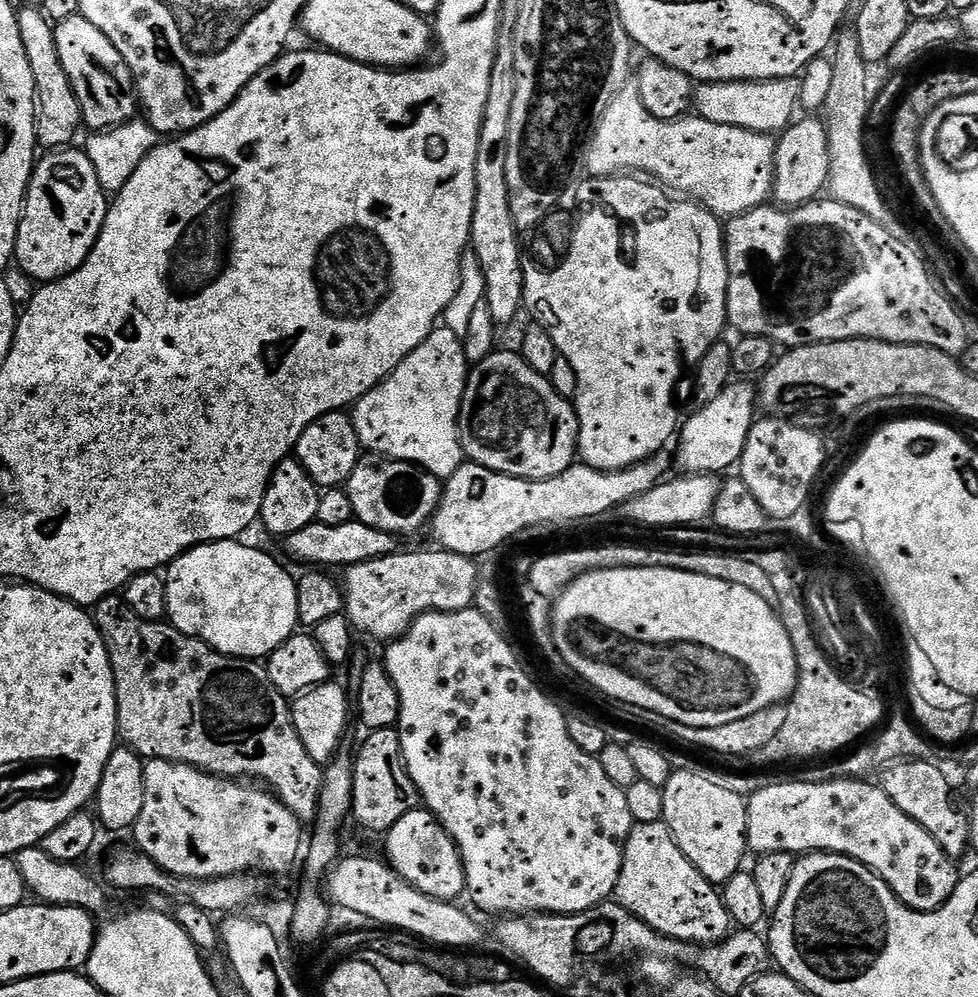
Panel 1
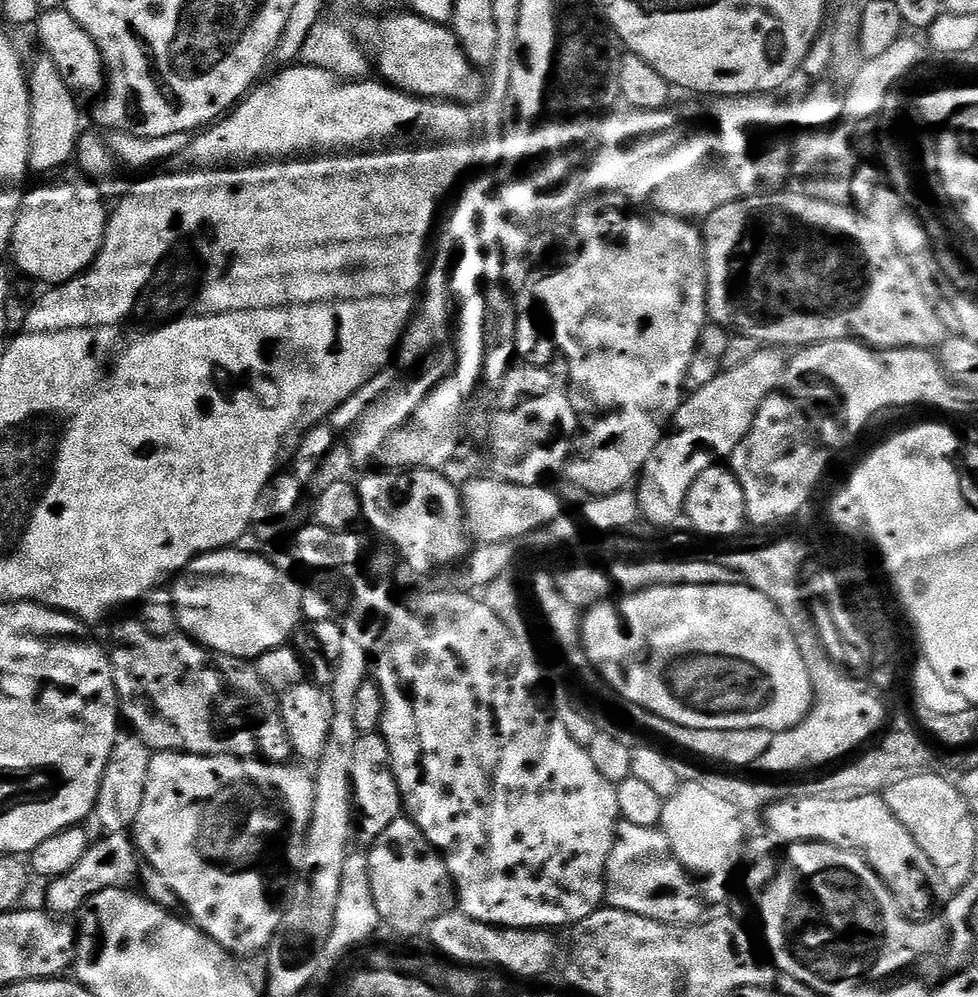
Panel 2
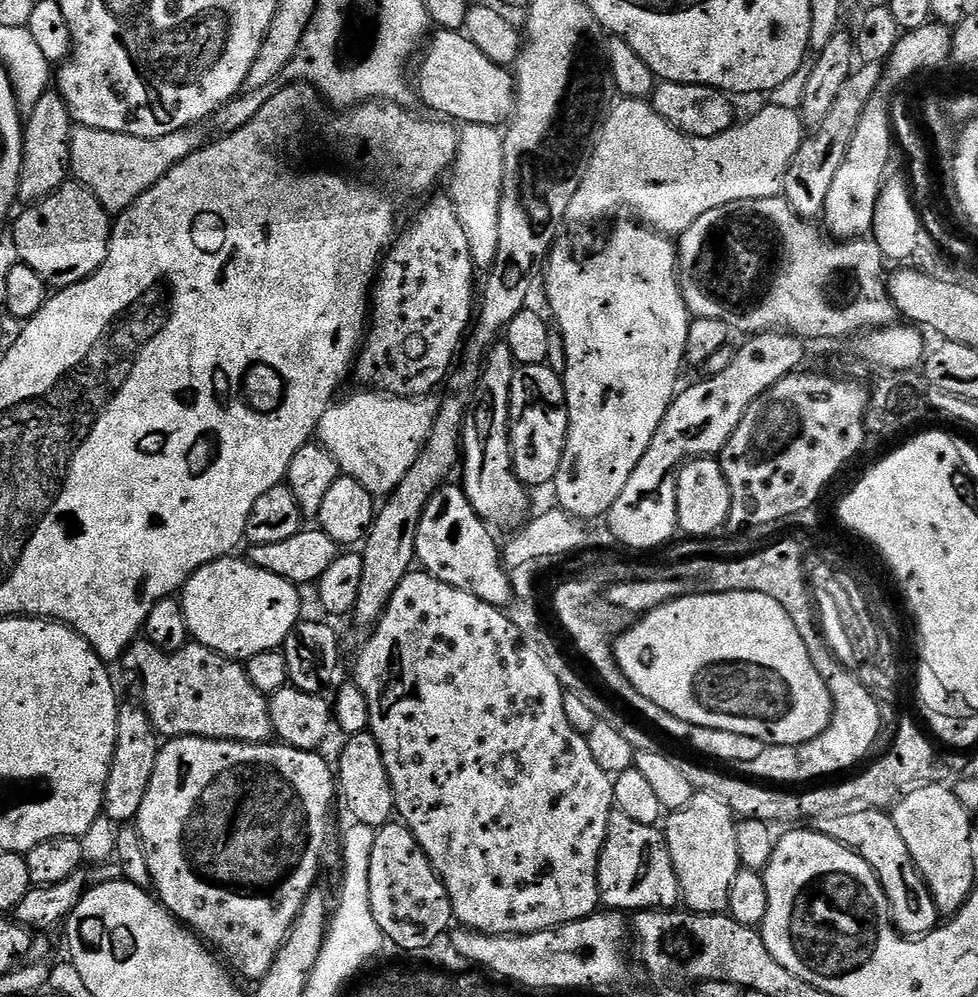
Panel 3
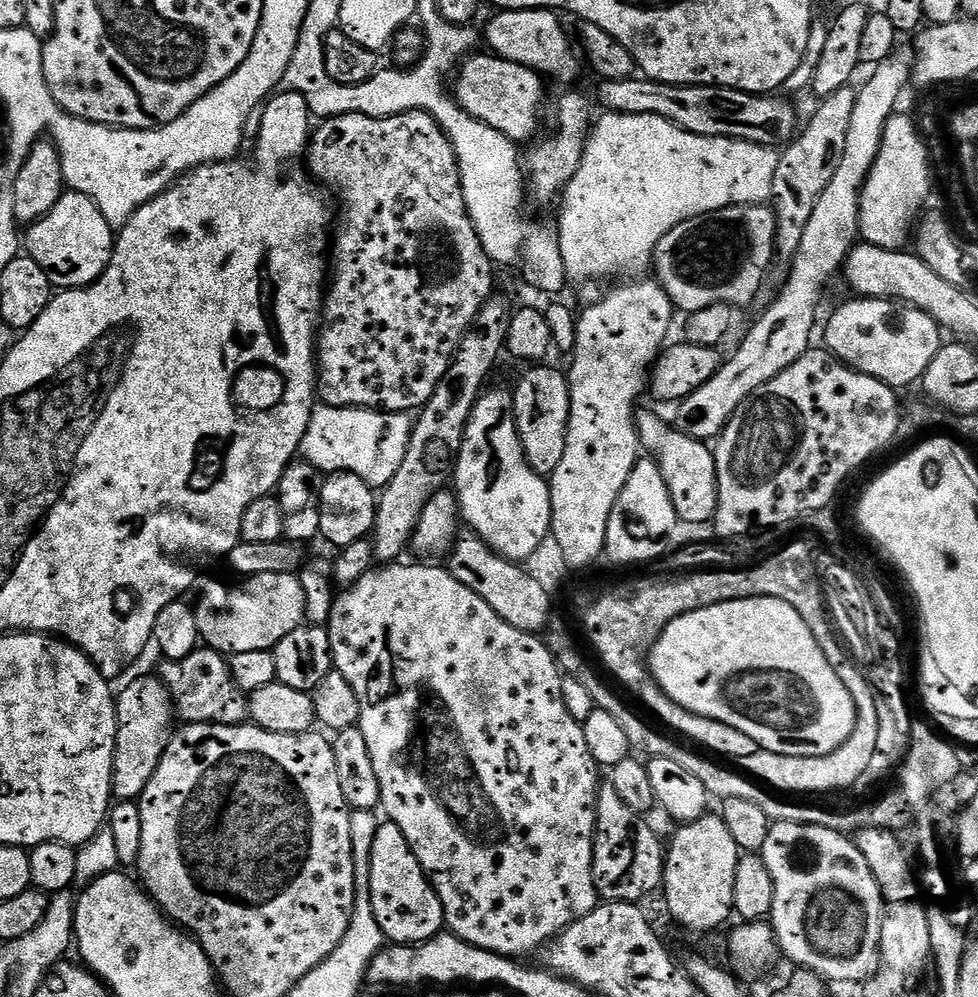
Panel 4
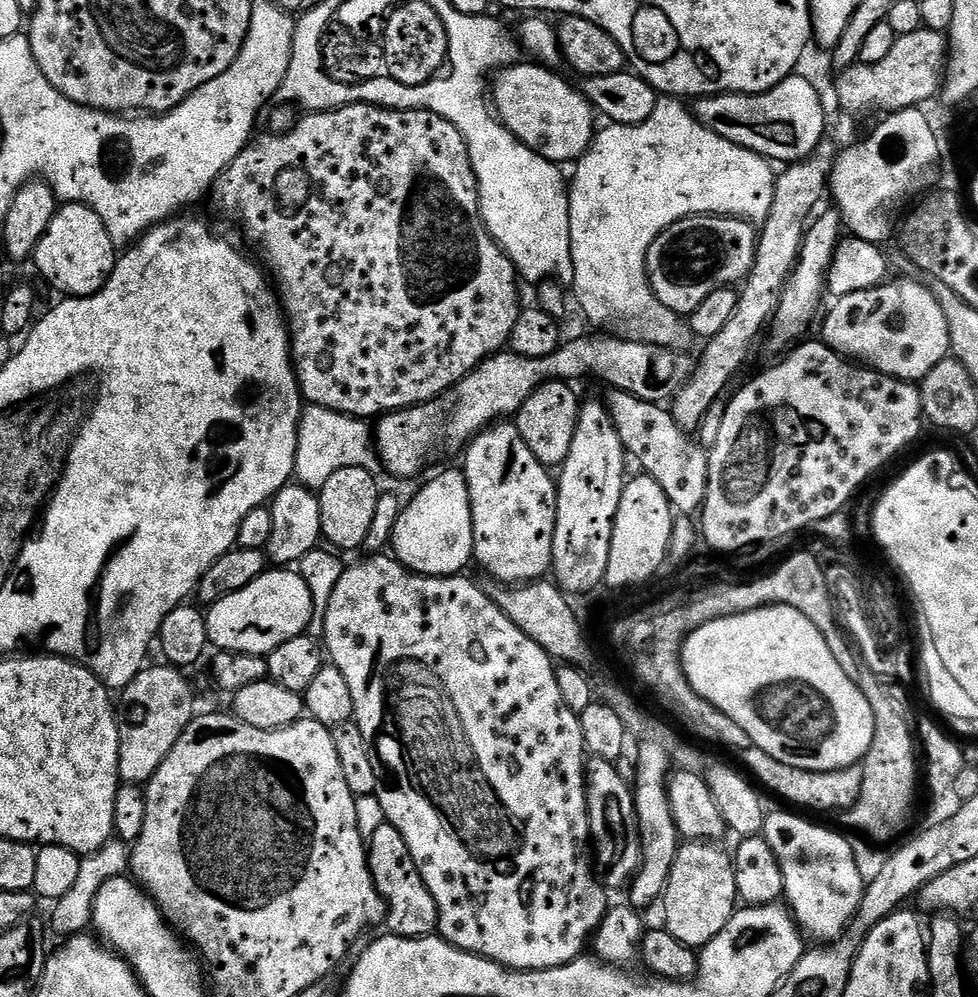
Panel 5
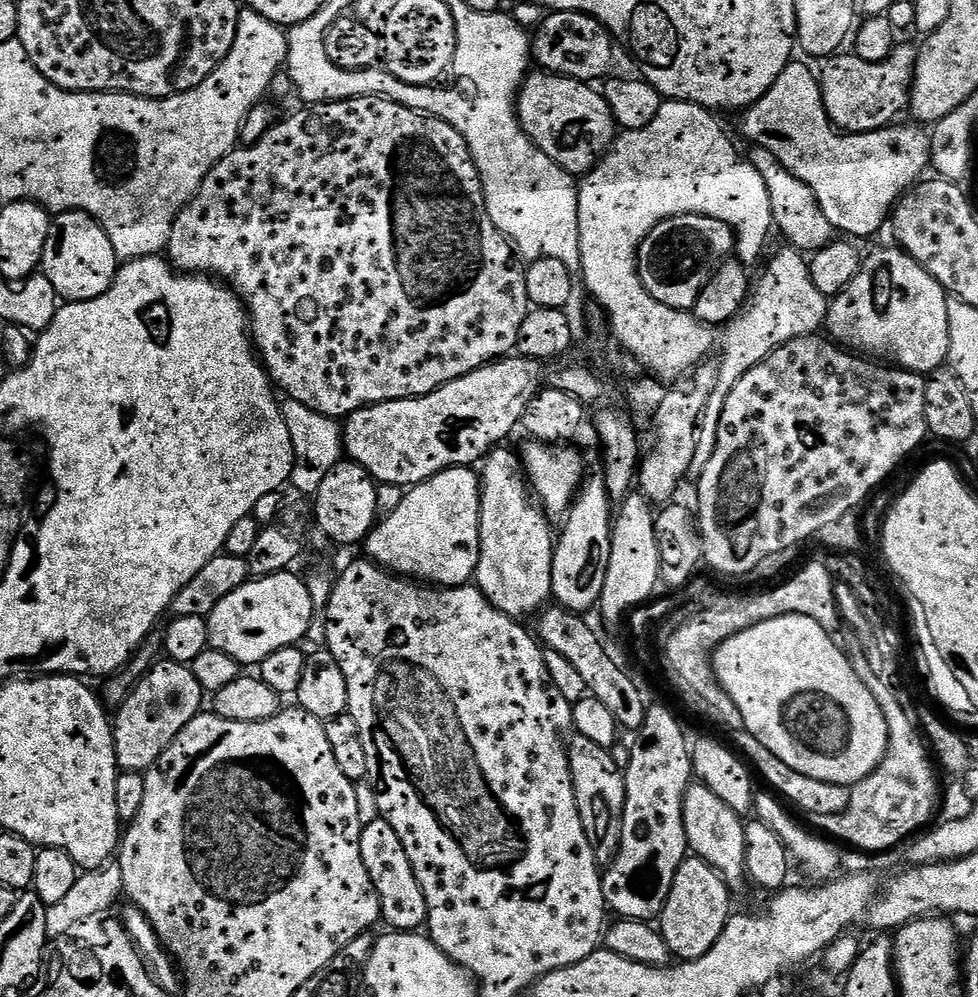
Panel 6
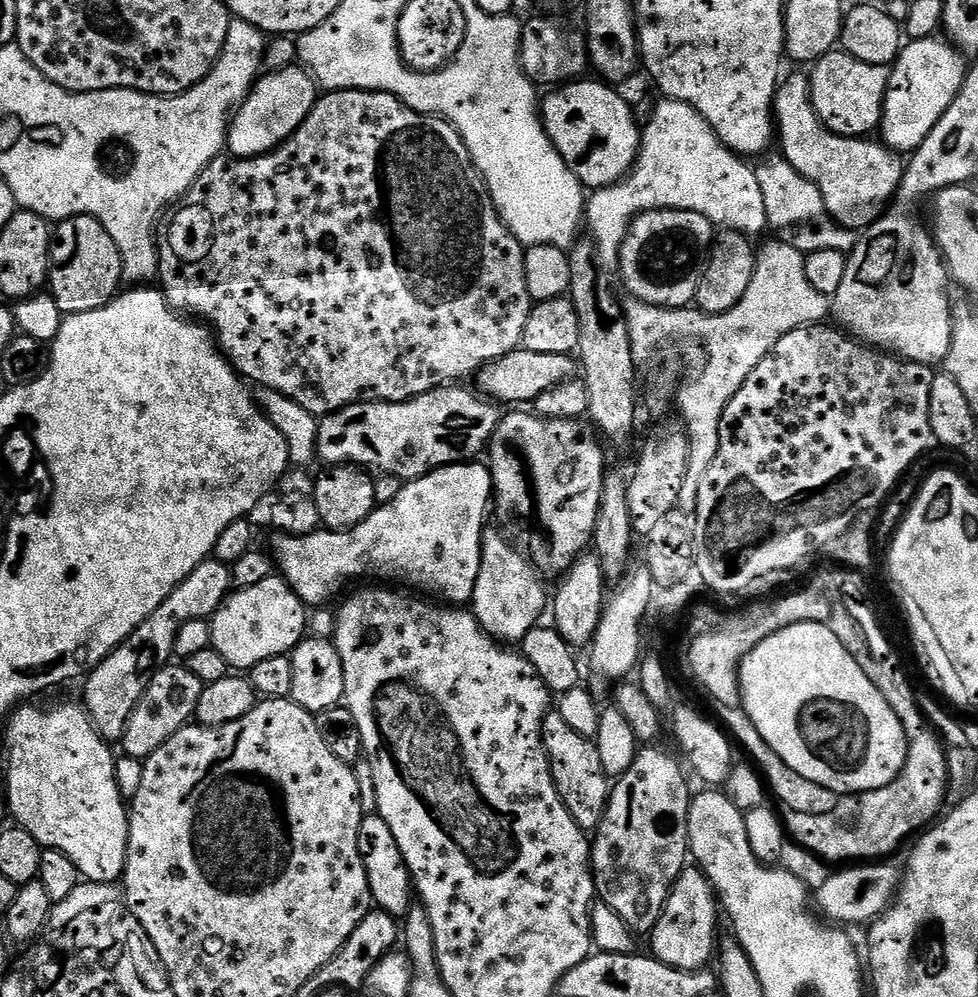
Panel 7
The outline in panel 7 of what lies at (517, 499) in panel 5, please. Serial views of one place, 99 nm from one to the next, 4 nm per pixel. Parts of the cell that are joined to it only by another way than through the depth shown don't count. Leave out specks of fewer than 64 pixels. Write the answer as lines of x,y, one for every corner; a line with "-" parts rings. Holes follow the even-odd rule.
485,527
480,547
478,582
474,582
470,611
492,639
516,646
526,638
526,634
530,634
532,628
541,623
540,615
543,612
545,615
550,604
550,596
544,593
543,582
532,561
499,527

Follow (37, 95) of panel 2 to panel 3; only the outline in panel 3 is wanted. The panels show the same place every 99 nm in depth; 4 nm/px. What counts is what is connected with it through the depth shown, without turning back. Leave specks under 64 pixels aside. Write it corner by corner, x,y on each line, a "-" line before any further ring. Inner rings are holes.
49,90
38,98
35,107
26,118
24,130
24,157
20,175
21,201
39,202
63,186
70,176
72,166
72,134
74,121
68,113
66,102
55,90

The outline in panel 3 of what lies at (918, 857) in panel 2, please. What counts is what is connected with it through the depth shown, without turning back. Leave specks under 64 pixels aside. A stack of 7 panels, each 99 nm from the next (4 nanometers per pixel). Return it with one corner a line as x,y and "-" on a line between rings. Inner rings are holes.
871,808
858,814
822,816
815,821
814,828
847,848
854,849
875,870
882,890
890,902
892,921
901,934
909,938
919,938
937,927
936,903
930,894
928,883
922,878
910,850
906,850
906,842
902,842
902,834
898,834
898,826
894,826
887,811

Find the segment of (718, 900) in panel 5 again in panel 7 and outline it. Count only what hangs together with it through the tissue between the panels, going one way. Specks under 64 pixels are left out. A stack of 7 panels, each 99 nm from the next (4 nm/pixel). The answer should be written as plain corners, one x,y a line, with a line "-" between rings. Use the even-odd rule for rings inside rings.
685,867
680,877
672,883
672,889
666,898
662,914
652,927
651,955
666,966
683,972
698,972
707,969
708,959
711,956
713,959
718,948
716,912
718,913
718,897
710,881
704,877
699,867

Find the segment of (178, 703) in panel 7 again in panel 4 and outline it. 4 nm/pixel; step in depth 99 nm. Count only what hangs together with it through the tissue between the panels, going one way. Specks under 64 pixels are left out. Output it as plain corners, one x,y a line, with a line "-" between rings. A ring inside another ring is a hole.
140,676
130,681
115,697
116,749
112,767
112,794
117,801
139,801
146,790
146,782
154,778
154,770
158,770
158,762
162,762
162,754
174,735
172,696
164,681
152,676

